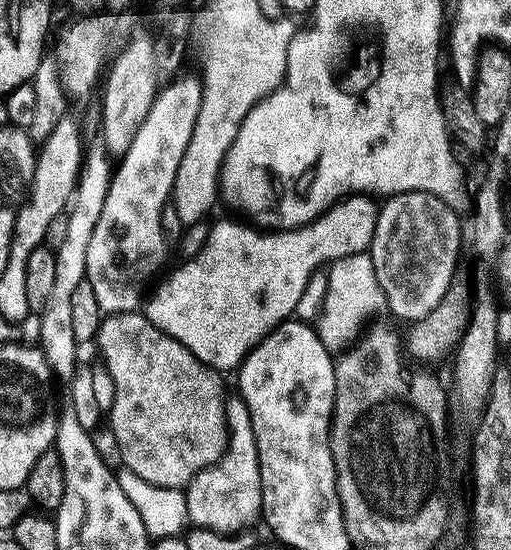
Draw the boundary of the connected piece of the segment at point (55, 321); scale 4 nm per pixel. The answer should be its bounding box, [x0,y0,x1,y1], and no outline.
[38,143,113,383]

